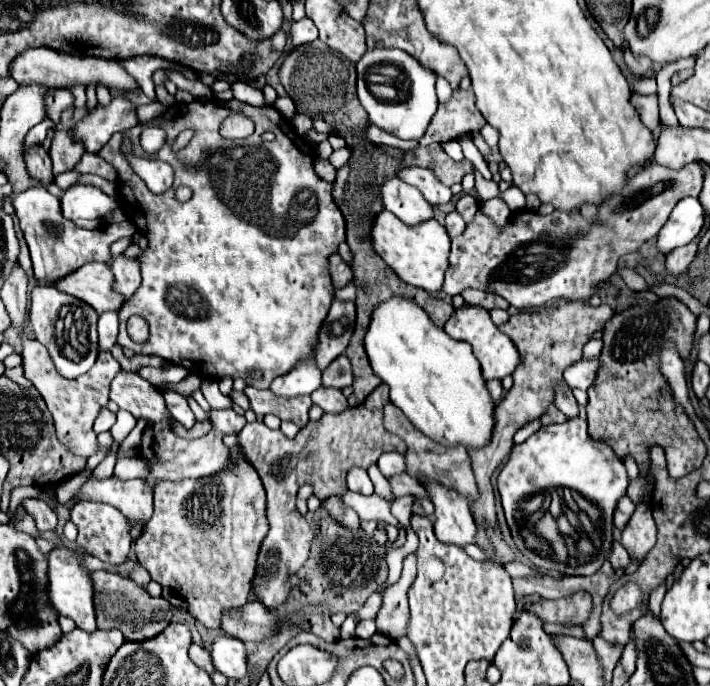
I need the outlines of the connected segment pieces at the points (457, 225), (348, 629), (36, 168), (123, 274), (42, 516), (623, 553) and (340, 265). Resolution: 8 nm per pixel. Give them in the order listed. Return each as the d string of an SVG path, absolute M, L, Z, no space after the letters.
M449 212L447 218L445 218L445 228L447 228L447 234L449 234L451 238L457 238L457 236L463 234L465 222L461 220L461 216L459 216L457 212Z
M348 615L347 620L341 624L340 628L340 638L341 639L348 639L355 637L355 629L357 626L357 620L353 618L353 615Z
M35 146L29 150L27 158L27 172L33 180L41 182L41 184L51 184L53 182L53 172L51 172L51 158L49 154L43 150L43 146Z
M119 256L119 258L111 264L111 270L113 270L113 276L115 276L113 290L119 292L125 300L129 300L129 298L137 292L137 288L139 288L139 284L141 284L137 260L129 260L129 258Z
M27 498L23 500L23 508L35 518L37 522L37 530L53 530L57 526L57 516L55 512L49 508L49 504L45 504L43 500L37 498Z
M615 528L615 540L613 540L613 546L611 546L611 556L609 556L609 562L619 568L619 566L627 566L629 564L629 554L627 550L623 548L623 544L619 542L619 530Z
M333 254L329 258L329 268L331 268L331 278L333 278L335 288L343 288L353 278L353 270L349 268L349 264L343 262L339 254Z

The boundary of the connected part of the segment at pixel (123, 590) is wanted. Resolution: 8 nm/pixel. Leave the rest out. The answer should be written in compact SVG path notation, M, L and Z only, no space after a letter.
M99 570L89 574L95 586L95 616L97 628L117 628L125 634L127 640L147 640L161 634L173 618L173 606L165 598L151 598L145 590L141 590L133 580L123 578L115 572Z

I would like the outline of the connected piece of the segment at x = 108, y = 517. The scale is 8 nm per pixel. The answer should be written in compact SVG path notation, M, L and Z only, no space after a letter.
M77 502L71 508L71 522L79 530L75 544L79 546L81 552L91 554L113 566L119 566L129 558L129 546L131 546L129 522L125 522L125 516L121 516L121 512L117 512L113 506L101 502Z

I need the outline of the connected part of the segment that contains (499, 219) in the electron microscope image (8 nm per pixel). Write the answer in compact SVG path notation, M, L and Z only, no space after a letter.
M491 198L491 200L485 200L483 202L483 212L489 214L489 218L493 218L493 222L497 224L505 224L505 220L509 220L511 216L511 210L507 206L507 202L503 198Z

